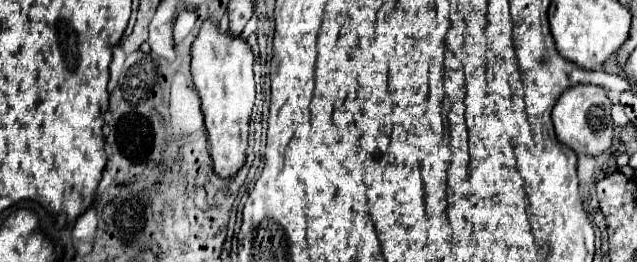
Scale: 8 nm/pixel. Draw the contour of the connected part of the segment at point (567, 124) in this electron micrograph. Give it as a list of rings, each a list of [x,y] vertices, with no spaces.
[[[574,85],[564,91],[564,95],[558,97],[554,109],[552,109],[552,121],[558,139],[568,145],[574,153],[584,155],[600,155],[612,145],[614,139],[614,125],[610,117],[610,99],[602,87],[596,85]]]

